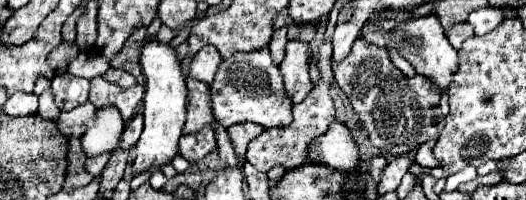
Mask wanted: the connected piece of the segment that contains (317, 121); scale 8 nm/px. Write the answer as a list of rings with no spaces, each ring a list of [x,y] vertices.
[[[321,41],[319,43],[319,57],[318,57],[318,69],[319,69],[319,83],[315,85],[315,89],[303,99],[303,103],[295,105],[293,107],[293,123],[289,127],[283,127],[283,129],[267,129],[263,131],[259,137],[255,137],[251,143],[249,143],[249,151],[247,151],[247,161],[263,171],[263,173],[269,173],[275,165],[283,165],[285,171],[293,171],[297,167],[303,167],[307,163],[313,163],[309,159],[309,145],[321,137],[329,125],[335,121],[335,105],[329,97],[329,89],[331,89],[331,83],[335,81],[334,74],[330,65],[330,57],[332,54],[332,44],[329,41]]]

